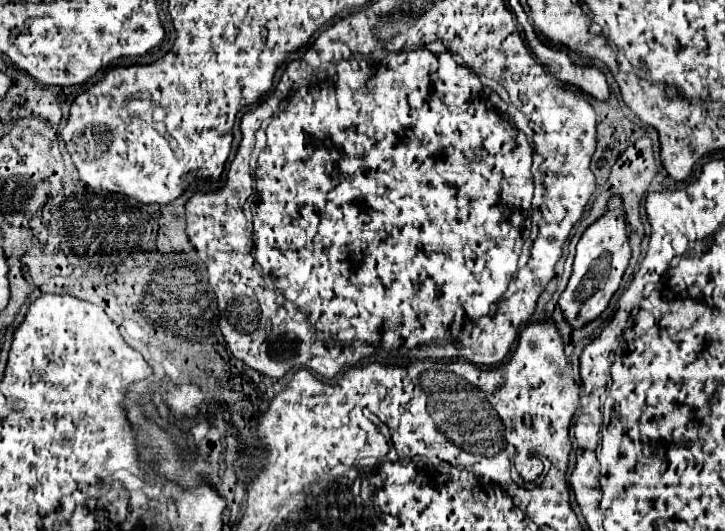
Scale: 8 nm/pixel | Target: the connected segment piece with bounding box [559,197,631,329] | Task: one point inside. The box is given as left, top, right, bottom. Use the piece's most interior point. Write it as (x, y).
(603, 252)

